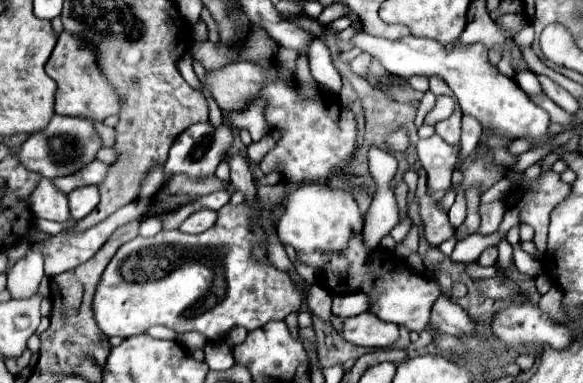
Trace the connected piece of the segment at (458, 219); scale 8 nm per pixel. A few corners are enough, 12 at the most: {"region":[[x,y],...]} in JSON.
{"region":[[453,184],[457,200],[449,210],[449,220],[459,228],[465,220],[465,196]]}

